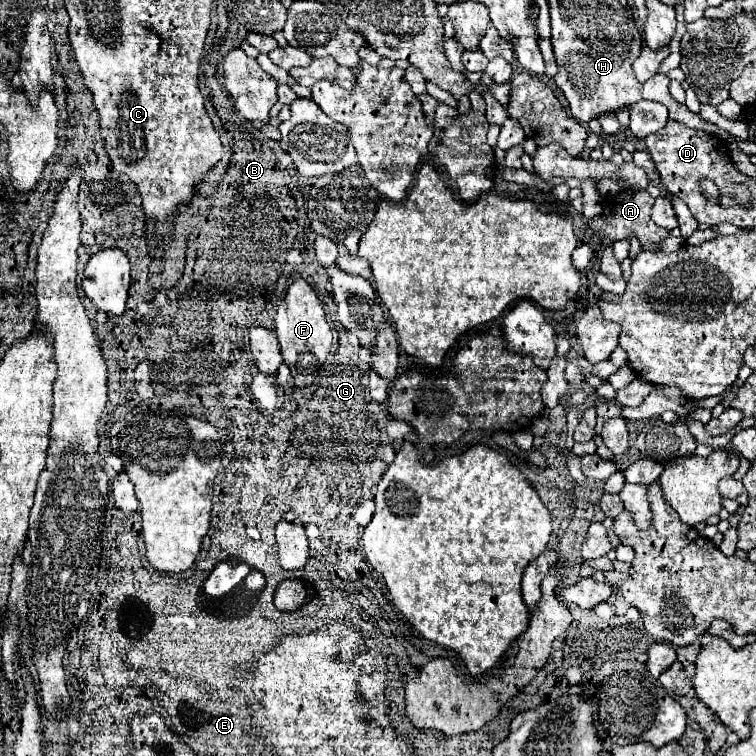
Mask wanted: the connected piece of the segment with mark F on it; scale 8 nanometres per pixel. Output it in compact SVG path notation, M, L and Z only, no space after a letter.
M297 279L287 289L287 295L275 315L275 333L279 337L283 363L291 369L295 387L311 385L315 381L319 365L325 363L327 355L331 353L333 335L331 335L331 327L325 319L323 303L319 301L315 289L305 279Z

